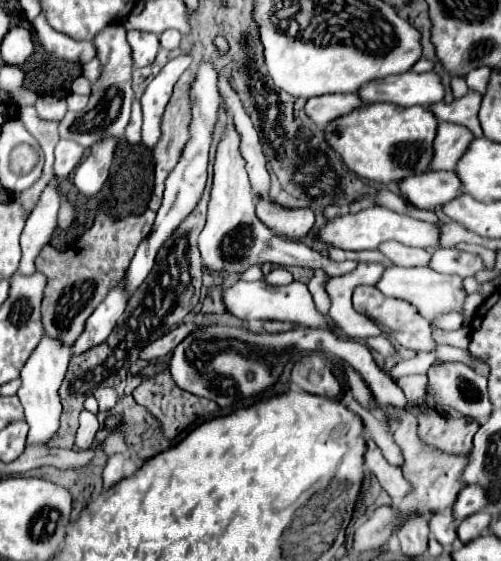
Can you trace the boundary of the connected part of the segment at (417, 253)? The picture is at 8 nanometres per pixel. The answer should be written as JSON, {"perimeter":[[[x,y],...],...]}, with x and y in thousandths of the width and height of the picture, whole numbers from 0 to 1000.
{"perimeter":[[[772,431],[752,442],[760,453],[780,460],[792,474],[852,474],[860,453],[840,442],[820,442],[804,439],[796,431]]]}

